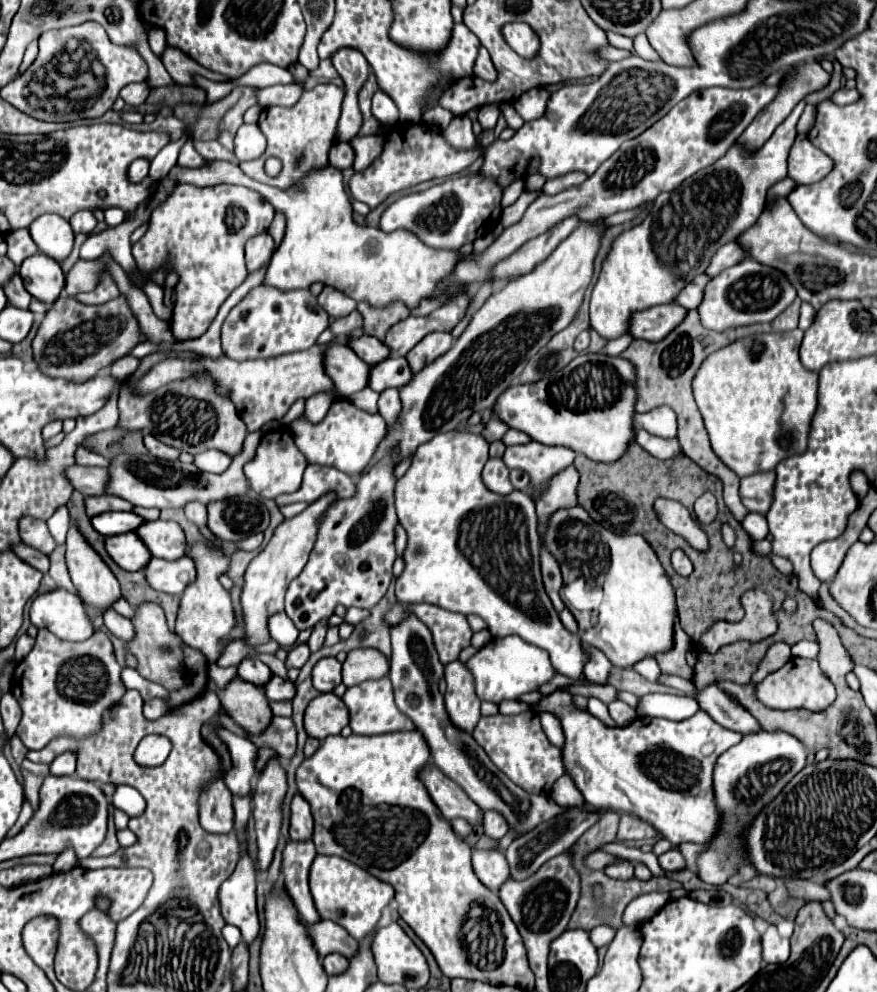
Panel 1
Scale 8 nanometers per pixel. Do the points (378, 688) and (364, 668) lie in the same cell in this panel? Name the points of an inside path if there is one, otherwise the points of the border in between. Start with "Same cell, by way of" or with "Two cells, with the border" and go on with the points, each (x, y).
Two cells, with the border (348, 688), (354, 687), (359, 683), (364, 683), (366, 680), (380, 679), (381, 677), (388, 676)

